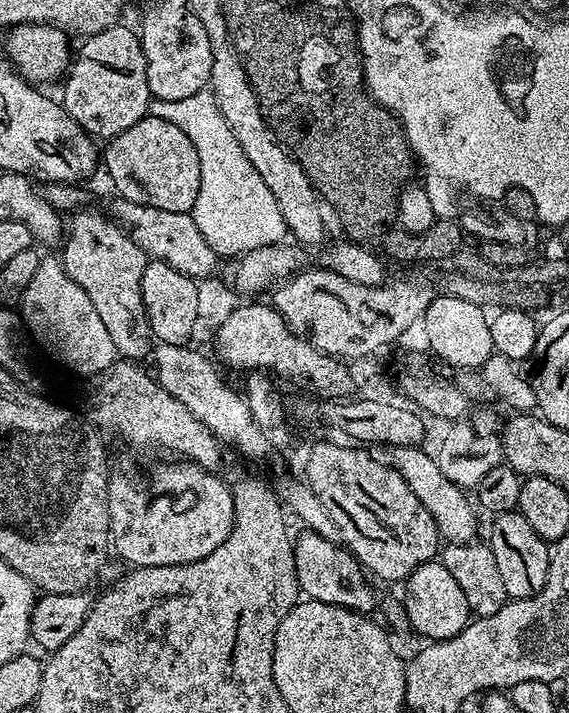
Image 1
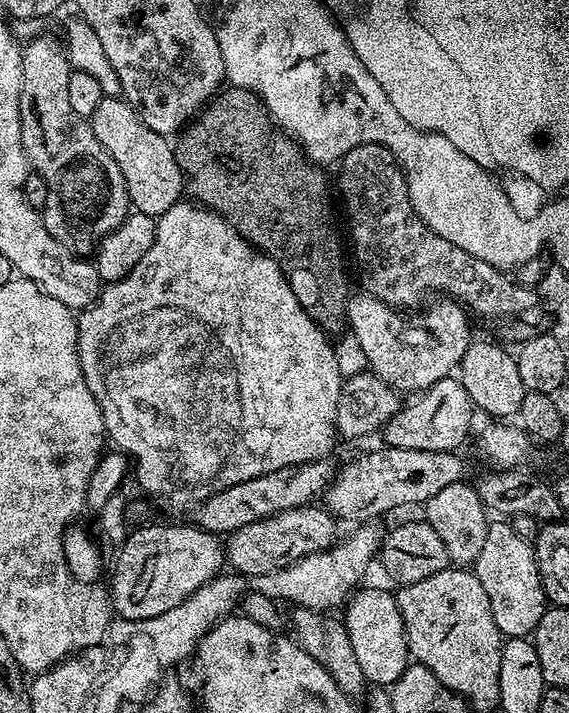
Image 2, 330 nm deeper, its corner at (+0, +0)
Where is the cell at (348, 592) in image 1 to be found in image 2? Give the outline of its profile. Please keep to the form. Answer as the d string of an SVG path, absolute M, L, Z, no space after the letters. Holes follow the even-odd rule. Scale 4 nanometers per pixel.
M363 588L351 593L343 609L342 619L365 681L372 686L391 686L398 682L410 663L404 619L391 591L388 593L380 588Z

